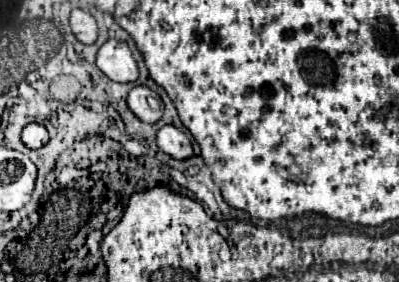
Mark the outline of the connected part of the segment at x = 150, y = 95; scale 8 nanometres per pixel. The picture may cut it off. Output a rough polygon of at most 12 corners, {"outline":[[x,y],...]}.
{"outline":[[135,86],[127,104],[143,122],[157,122],[163,106],[153,104],[155,92]]}

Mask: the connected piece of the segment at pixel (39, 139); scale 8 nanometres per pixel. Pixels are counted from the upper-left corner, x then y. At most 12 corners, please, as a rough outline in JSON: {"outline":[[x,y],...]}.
{"outline":[[27,124],[23,128],[23,144],[41,148],[49,142],[43,124]]}

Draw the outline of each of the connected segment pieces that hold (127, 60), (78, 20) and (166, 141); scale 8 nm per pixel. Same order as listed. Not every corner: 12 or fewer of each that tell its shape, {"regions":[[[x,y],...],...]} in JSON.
{"regions":[[[107,40],[97,66],[115,82],[139,78],[123,40]],[[85,10],[71,12],[71,30],[83,44],[97,40],[97,22]],[[175,126],[157,132],[157,144],[177,160],[193,154],[191,140]]]}

